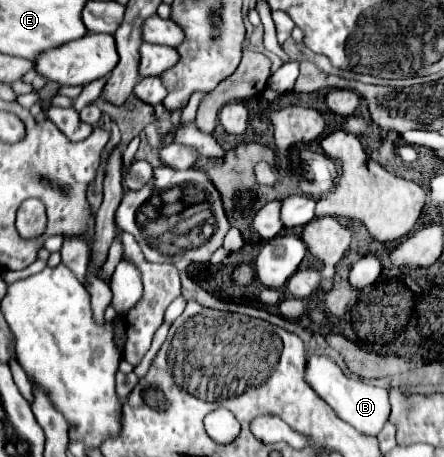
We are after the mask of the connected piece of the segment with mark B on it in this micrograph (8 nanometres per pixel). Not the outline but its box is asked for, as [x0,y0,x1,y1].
[305,354,391,436]

